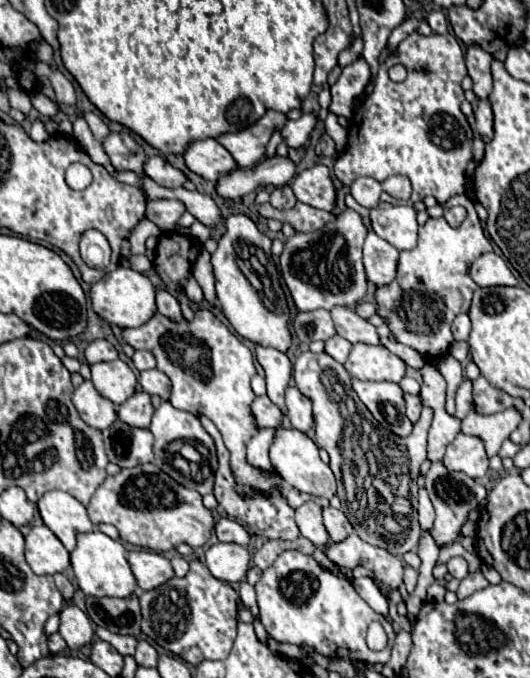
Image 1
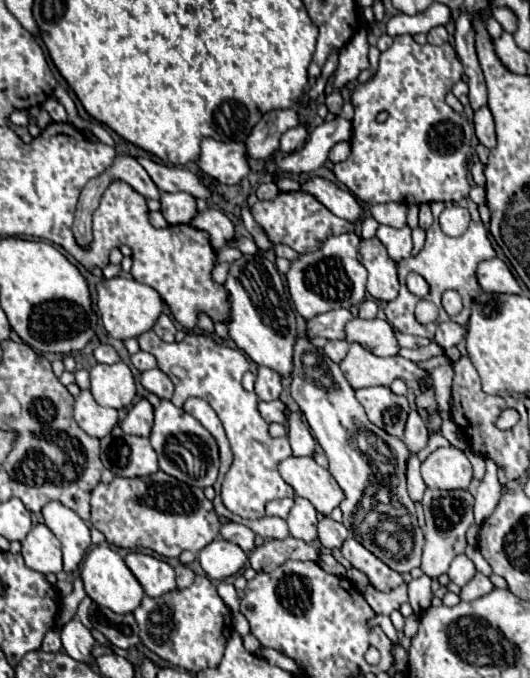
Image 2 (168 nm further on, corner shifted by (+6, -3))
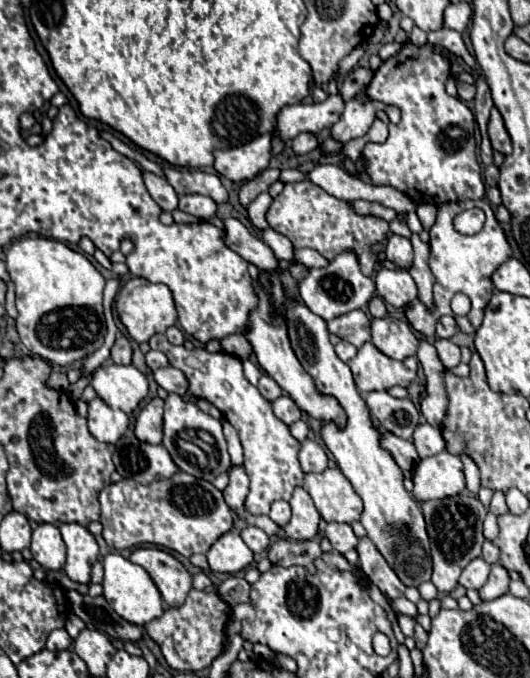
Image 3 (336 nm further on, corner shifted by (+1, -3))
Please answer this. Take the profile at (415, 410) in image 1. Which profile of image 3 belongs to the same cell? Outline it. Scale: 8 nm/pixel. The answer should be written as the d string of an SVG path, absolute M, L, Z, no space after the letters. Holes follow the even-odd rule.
M431 424L417 426L417 430L413 434L413 442L415 442L415 448L419 452L419 458L429 458L429 456L435 456L435 454L445 450L441 430L433 428Z

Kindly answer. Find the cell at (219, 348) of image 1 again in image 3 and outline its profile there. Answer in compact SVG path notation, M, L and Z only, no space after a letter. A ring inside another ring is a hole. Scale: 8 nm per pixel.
M155 334L149 340L149 346L153 350L167 354L171 366L185 372L185 376L189 380L191 396L205 398L207 402L217 406L221 410L221 414L239 432L243 452L245 452L243 468L245 468L247 476L251 478L249 496L245 500L247 510L251 514L269 514L269 506L275 500L291 500L295 486L302 486L304 480L304 472L298 460L301 442L295 440L289 432L289 426L273 414L271 402L267 402L259 394L259 390L253 384L249 384L249 380L243 374L241 360L235 356L223 354L223 352L209 354L205 348L187 350L185 346L173 346L167 342L165 334ZM199 364L205 364L207 372L199 372L197 370Z

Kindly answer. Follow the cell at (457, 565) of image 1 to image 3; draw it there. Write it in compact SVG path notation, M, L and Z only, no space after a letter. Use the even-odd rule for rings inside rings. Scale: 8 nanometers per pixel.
M475 558L473 562L469 562L469 566L463 570L461 578L459 578L459 584L463 584L465 588L475 588L479 590L485 582L487 582L487 576L491 572L491 566L483 560L483 558Z

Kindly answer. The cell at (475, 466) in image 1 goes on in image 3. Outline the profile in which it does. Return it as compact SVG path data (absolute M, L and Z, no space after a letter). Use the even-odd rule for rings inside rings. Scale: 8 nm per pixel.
M441 452L421 460L413 470L413 498L417 502L455 496L463 490L465 476L459 456Z

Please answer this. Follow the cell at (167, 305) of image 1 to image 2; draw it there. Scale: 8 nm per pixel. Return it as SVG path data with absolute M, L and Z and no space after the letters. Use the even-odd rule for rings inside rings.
M160 314L160 318L156 320L156 326L154 326L154 332L156 332L164 342L174 342L176 326L174 326L174 322L170 320L170 316Z

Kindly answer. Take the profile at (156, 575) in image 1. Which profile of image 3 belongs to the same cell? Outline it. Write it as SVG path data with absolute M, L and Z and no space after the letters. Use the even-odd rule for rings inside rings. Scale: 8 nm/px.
M137 548L133 550L129 560L133 564L143 566L149 572L163 600L171 608L177 608L185 602L191 590L191 574L175 556L161 548Z

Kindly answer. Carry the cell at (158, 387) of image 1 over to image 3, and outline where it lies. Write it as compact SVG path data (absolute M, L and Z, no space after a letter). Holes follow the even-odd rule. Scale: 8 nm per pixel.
M173 366L159 368L159 370L153 372L153 376L155 376L155 382L157 382L161 388L165 388L167 392L173 392L173 394L183 396L183 394L189 390L187 376L185 376L181 370L173 368Z

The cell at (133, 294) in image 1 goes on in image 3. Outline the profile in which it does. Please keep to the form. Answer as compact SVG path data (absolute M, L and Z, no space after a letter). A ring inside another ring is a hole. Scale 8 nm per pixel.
M131 278L123 284L123 288L117 294L117 312L121 322L127 326L127 332L133 340L149 342L149 338L157 332L165 332L167 328L177 324L177 308L171 296L171 290L165 284L153 284L145 278Z

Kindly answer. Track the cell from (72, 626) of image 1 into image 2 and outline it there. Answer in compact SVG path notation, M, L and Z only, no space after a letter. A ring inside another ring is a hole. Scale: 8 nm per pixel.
M72 618L60 632L62 636L62 646L64 646L64 652L68 656L72 656L74 660L80 660L80 662L92 662L92 656L90 656L90 650L94 646L94 638L90 634L90 630L78 620L78 618Z

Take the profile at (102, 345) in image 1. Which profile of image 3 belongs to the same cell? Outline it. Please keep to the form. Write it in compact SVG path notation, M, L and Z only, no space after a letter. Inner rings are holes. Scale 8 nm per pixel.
M119 336L111 348L111 360L115 364L131 364L131 354L133 350L131 350L129 340L125 336Z

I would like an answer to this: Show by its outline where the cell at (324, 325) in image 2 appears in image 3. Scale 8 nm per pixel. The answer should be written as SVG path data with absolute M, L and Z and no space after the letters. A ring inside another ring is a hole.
M363 310L343 314L327 322L327 328L331 334L337 334L341 340L347 340L357 348L361 348L367 340L371 340L371 320Z

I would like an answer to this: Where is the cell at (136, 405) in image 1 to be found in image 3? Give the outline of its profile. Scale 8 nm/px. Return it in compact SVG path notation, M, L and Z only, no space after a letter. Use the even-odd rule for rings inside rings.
M153 398L137 416L135 422L135 436L141 442L161 444L163 438L163 400Z

